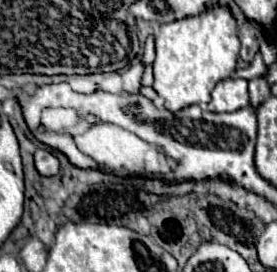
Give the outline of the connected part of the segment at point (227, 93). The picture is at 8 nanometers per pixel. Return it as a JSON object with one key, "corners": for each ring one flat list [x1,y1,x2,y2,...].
{"corners":[[224,79,214,87,212,99,206,109,214,113,224,113,224,111,238,111,248,105,250,105,248,81,246,79]]}

